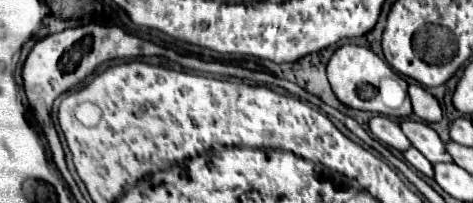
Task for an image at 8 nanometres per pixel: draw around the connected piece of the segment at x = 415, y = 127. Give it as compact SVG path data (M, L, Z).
M403 119L399 123L407 139L415 149L419 149L431 163L451 163L451 155L445 151L445 143L439 139L439 135L425 125L423 121L413 121L413 119Z

